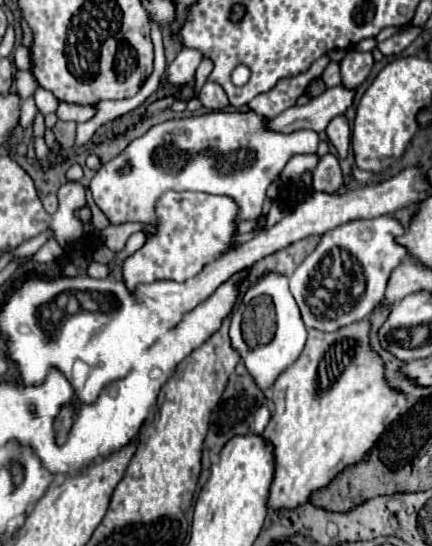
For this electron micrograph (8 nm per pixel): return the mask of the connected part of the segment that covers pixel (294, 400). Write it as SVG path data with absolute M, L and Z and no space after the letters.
M356 322L356 324L350 324L348 328L340 328L336 332L316 332L316 330L310 330L308 332L308 342L300 354L300 358L280 374L280 378L276 380L274 384L274 404L276 404L276 414L270 418L270 424L266 426L262 438L266 442L270 442L274 446L274 480L272 480L272 486L270 486L270 496L268 496L268 510L296 510L298 506L304 506L312 492L318 492L318 490L324 490L336 476L340 476L344 470L368 460L368 454L370 450L376 446L378 438L384 434L384 430L402 414L402 408L406 404L406 398L402 394L396 394L392 392L390 388L386 388L386 380L384 380L384 368L382 368L382 362L380 358L370 352L368 348L368 322Z

